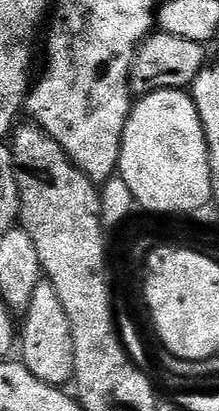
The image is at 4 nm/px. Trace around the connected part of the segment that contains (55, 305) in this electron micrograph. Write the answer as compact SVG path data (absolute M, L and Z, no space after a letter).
M46 280L34 288L26 309L23 311L24 331L18 334L18 354L25 368L48 386L63 387L63 382L71 383L74 378L74 356L72 355L72 333L58 292Z

